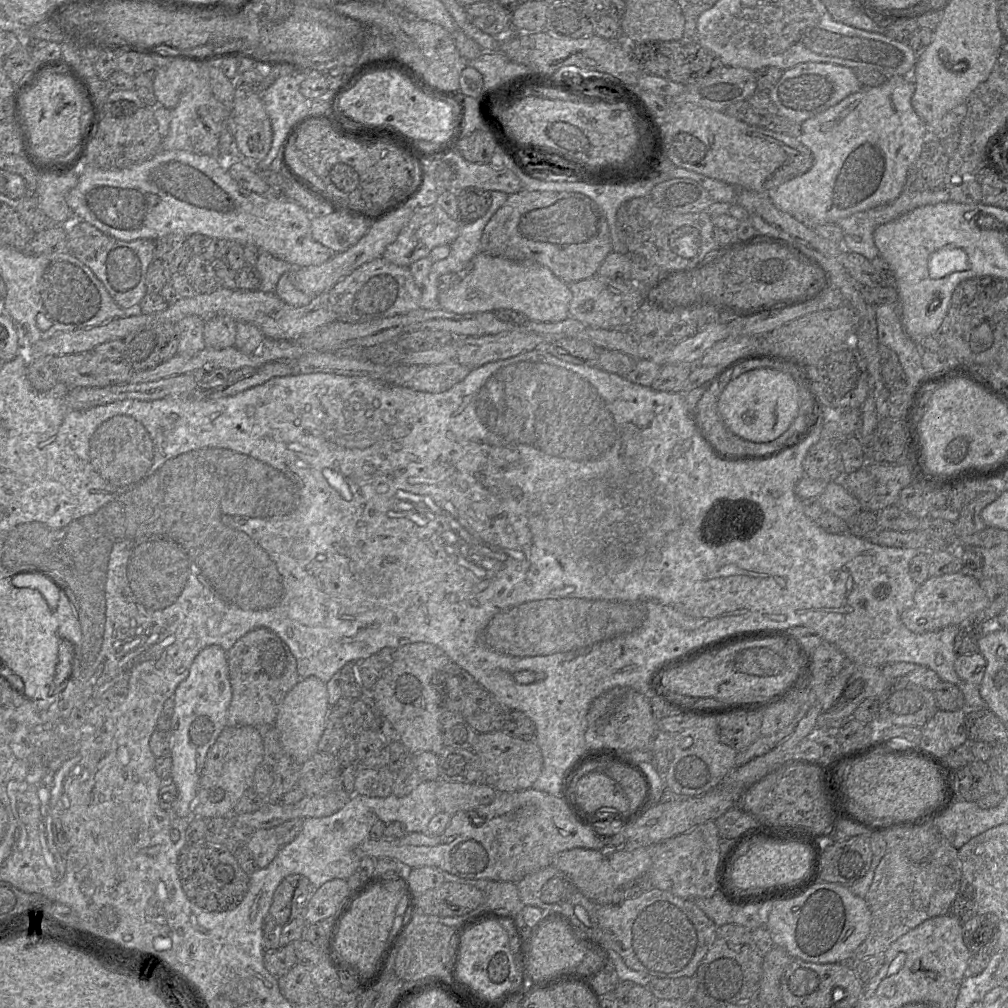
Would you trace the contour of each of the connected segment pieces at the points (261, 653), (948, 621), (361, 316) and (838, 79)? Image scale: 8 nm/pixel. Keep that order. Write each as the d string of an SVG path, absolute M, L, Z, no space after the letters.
M257 628L248 632L243 637L241 637L233 645L233 647L226 653L227 653L227 662L229 669L229 678L232 688L232 698L227 711L226 725L230 727L240 726L240 725L258 727L260 730L262 730L262 736L263 736L264 728L267 728L274 724L274 721L278 713L278 709L286 694L301 680L297 672L296 660L294 656L291 654L287 645L275 633L273 633L272 631L266 628Z
M960 572L929 577L920 584L914 594L914 604L902 612L903 624L915 633L927 633L941 630L950 625L962 626L975 621L978 614L990 606L980 582Z
M384 257L376 258L359 266L329 289L328 295L332 307L337 313L337 321L342 322L361 323L377 318L387 318L405 314L421 308L421 288L415 283L410 268L393 264Z
M806 62L785 70L768 94L778 108L778 115L801 124L861 88L862 85L851 68L830 63Z

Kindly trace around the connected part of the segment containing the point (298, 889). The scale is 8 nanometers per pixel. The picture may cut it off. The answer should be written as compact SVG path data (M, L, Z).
M302 875L285 877L274 892L269 914L280 926L302 916L313 892L310 881Z

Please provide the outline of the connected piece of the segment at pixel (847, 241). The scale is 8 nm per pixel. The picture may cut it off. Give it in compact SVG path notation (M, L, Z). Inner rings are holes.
M904 188L898 198L890 203L854 213L838 221L836 224L843 231L843 247L845 250L860 254L871 261L879 256L873 240L873 233L878 226L893 221L918 207L947 201L950 201L948 190L909 191Z

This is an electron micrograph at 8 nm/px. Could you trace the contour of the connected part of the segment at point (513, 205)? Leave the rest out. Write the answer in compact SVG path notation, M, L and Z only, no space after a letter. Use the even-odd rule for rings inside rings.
M522 189L518 193L509 195L505 204L501 206L489 220L482 233L479 252L517 262L537 262L550 269L556 277L561 279L566 284L571 284L596 275L601 263L607 255L612 252L612 243L605 213L592 199L586 195L577 192L526 191Z

